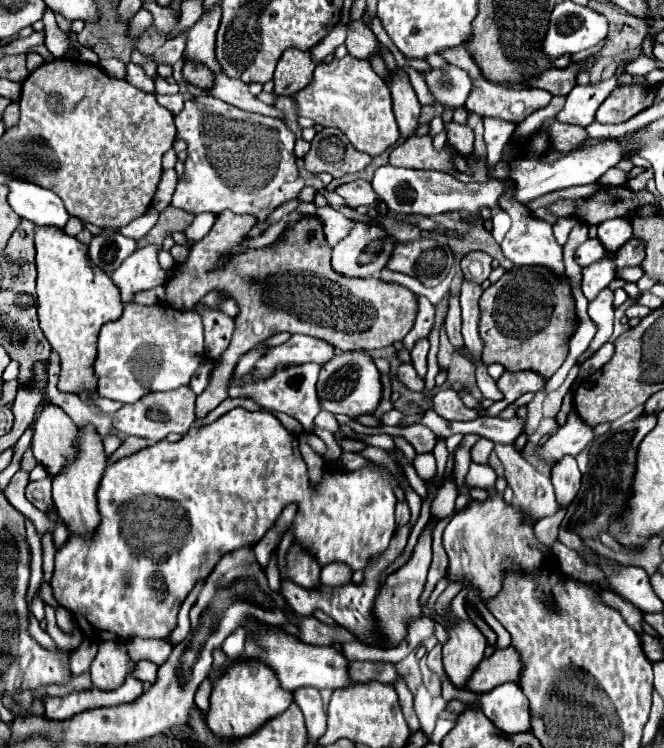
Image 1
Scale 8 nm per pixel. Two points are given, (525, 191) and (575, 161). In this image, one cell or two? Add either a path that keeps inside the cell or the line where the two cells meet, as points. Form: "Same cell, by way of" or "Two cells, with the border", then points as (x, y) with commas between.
Same cell, by way of (540, 189)

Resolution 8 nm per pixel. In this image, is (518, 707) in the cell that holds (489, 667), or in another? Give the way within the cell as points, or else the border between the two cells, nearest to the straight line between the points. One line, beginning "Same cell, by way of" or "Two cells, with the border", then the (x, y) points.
Two cells, with the border (467, 689), (470, 689), (472, 692), (475, 693), (488, 693), (491, 692), (491, 689), (497, 688), (499, 685), (507, 684), (511, 681), (519, 683)

